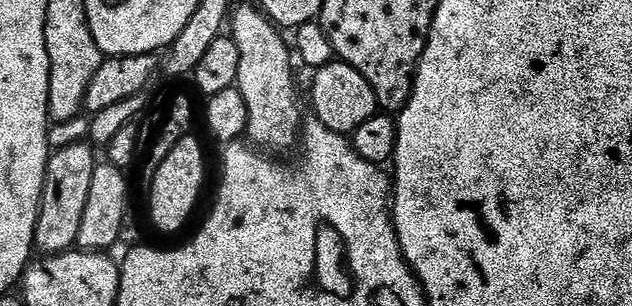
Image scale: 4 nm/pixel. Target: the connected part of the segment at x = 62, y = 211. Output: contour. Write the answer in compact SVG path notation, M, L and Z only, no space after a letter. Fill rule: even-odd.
M76 141L49 156L36 224L35 248L41 254L67 253L76 245L78 227L82 227L82 215L86 211L86 199L90 199L90 179L94 179L98 164L96 153L91 149L93 146L85 144Z

